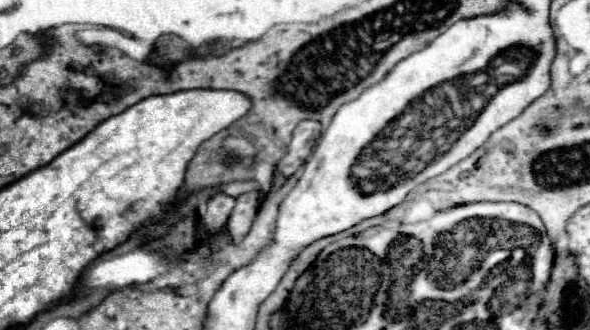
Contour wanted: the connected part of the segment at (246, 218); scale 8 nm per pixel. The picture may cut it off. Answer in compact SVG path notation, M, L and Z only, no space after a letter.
M249 192L249 194L243 194L237 198L235 208L227 222L227 230L229 230L233 242L241 242L241 238L245 238L245 234L249 232L255 216L257 216L257 206L259 206L259 196L255 192Z

